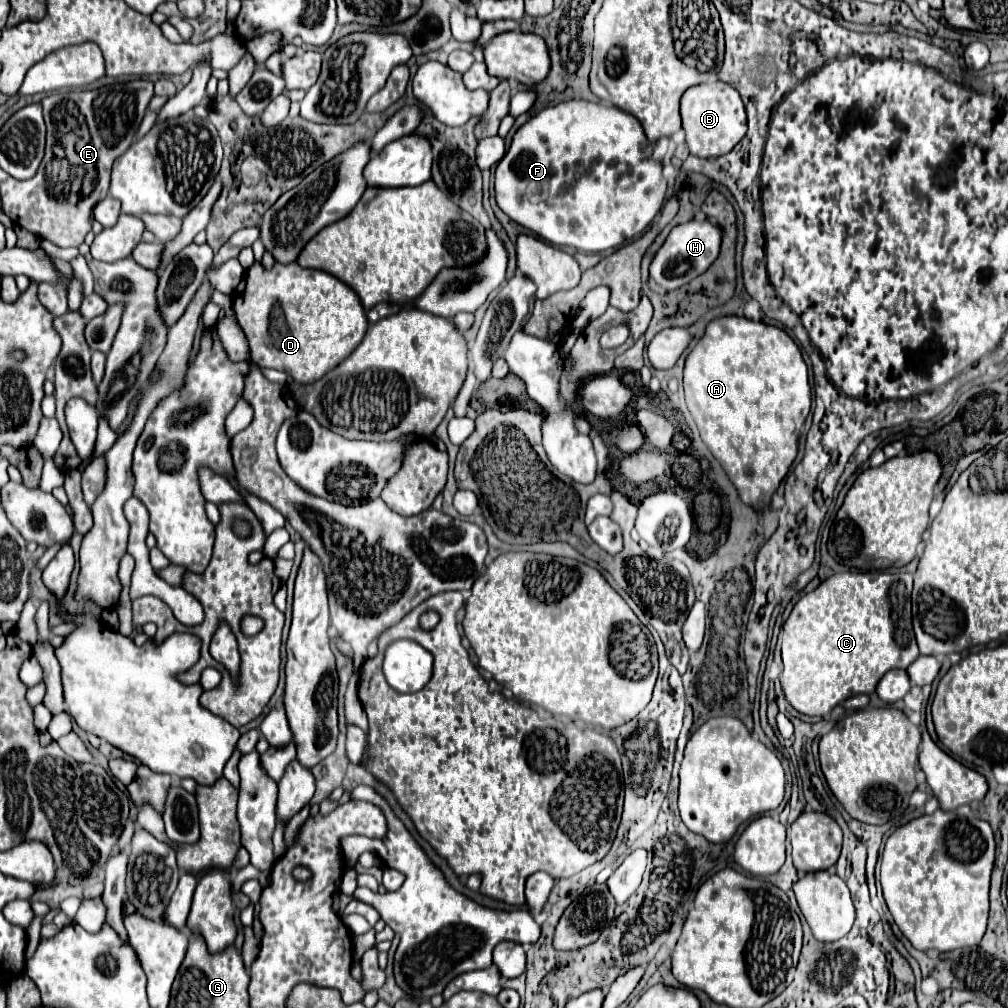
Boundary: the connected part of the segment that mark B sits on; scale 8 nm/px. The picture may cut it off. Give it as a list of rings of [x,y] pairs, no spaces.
[[[710,82],[692,86],[682,96],[682,128],[686,132],[686,144],[690,154],[698,158],[728,154],[746,134],[746,110],[736,88],[726,82]]]

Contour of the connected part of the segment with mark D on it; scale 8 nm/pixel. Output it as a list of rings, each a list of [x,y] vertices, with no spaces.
[[[254,262],[232,294],[232,308],[250,342],[252,362],[282,370],[302,384],[312,384],[336,368],[362,342],[368,328],[366,312],[352,288],[324,270],[302,268],[296,262],[274,262],[270,270]]]

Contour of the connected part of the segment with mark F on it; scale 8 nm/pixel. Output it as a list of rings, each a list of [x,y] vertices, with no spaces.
[[[586,100],[560,102],[556,106],[544,108],[536,116],[532,116],[514,134],[508,152],[500,160],[500,164],[496,168],[496,174],[494,174],[496,176],[496,202],[514,222],[518,222],[520,226],[528,228],[530,232],[538,234],[540,238],[544,238],[546,242],[550,242],[554,246],[570,246],[570,248],[576,248],[580,252],[612,250],[612,248],[618,248],[618,246],[630,242],[634,236],[646,232],[646,228],[650,226],[652,218],[662,210],[662,204],[664,204],[664,198],[666,198],[666,190],[668,190],[668,182],[662,176],[662,162],[654,160],[652,152],[654,152],[654,144],[646,138],[642,124],[632,114],[628,114],[628,112],[624,112],[624,110],[620,110],[616,106],[610,106],[610,104],[596,104],[596,102],[586,102]]]

